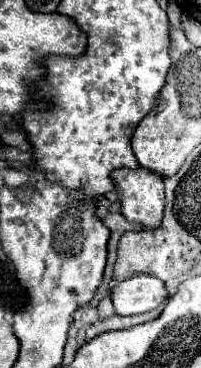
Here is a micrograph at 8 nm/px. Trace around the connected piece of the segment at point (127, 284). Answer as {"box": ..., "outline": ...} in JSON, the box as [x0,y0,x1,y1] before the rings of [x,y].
{"box":[112,275,166,315],"outline":[[[134,275],[112,289],[112,303],[118,315],[136,315],[156,309],[166,299],[164,283],[154,275]]]}

